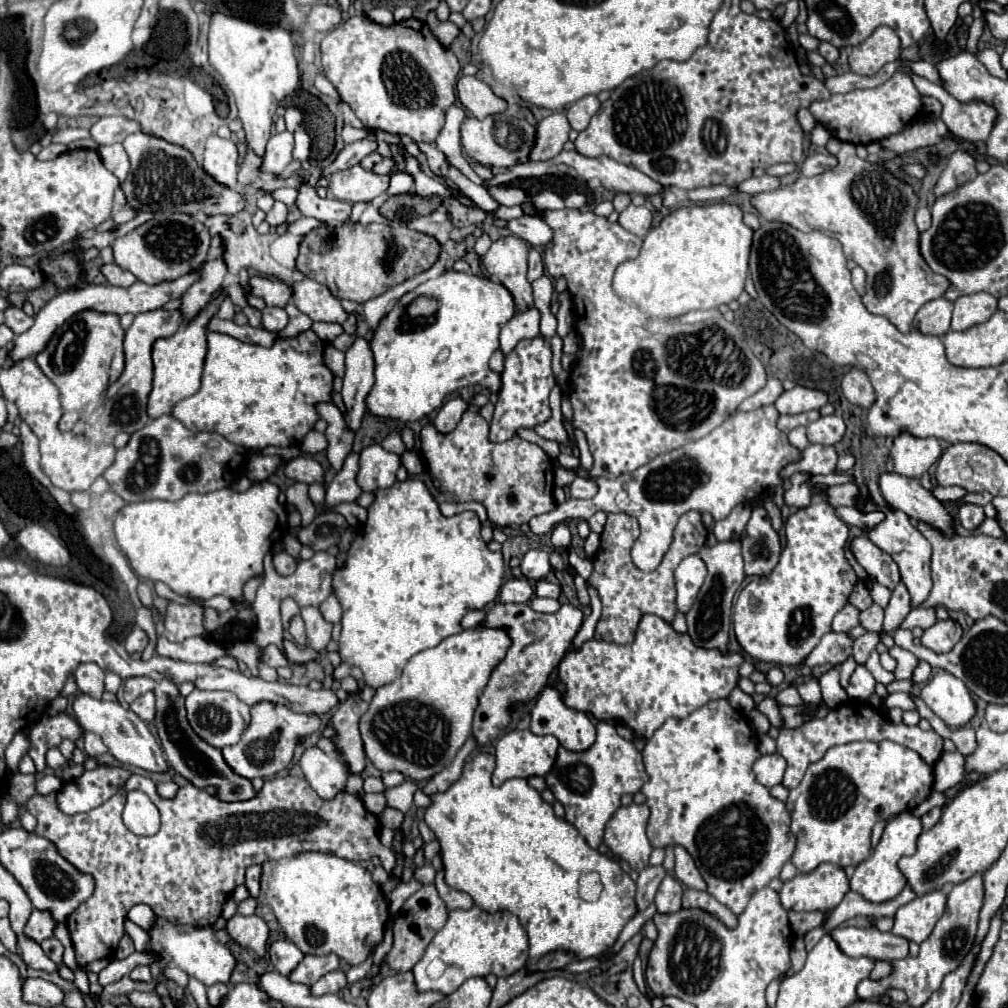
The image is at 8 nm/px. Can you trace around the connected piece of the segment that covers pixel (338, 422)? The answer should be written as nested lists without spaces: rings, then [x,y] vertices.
[[[318,404],[318,414],[328,422],[326,438],[328,438],[328,462],[334,470],[340,470],[344,464],[344,458],[352,452],[354,444],[354,432],[348,428],[342,412],[336,408],[336,404]]]

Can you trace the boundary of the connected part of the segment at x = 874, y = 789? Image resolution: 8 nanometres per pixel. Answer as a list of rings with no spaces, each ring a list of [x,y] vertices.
[[[848,742],[832,746],[822,760],[808,766],[802,782],[790,790],[788,810],[792,812],[790,830],[796,836],[796,852],[792,862],[798,872],[810,872],[820,862],[832,862],[840,866],[858,866],[870,856],[870,832],[878,820],[888,820],[896,814],[914,810],[932,790],[934,770],[914,750],[896,742]]]

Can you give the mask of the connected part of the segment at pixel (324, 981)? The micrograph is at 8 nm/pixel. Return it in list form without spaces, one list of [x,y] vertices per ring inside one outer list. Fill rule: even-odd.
[[[334,970],[322,976],[318,982],[310,986],[312,996],[324,996],[324,994],[338,994],[346,986],[346,974],[344,970]]]

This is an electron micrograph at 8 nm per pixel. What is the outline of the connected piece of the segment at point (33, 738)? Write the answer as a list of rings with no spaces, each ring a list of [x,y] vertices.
[[[66,714],[58,716],[42,716],[34,726],[30,734],[30,750],[28,756],[34,760],[36,770],[44,772],[46,762],[44,754],[48,748],[58,746],[64,738],[76,740],[80,736],[80,726]]]

